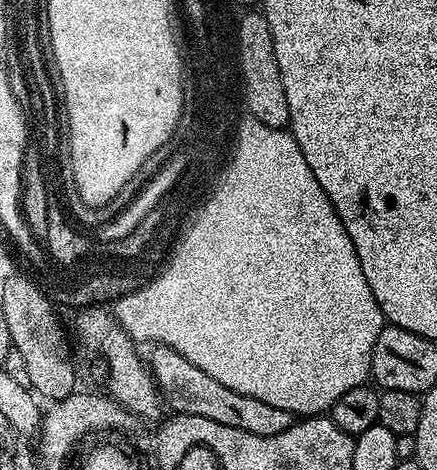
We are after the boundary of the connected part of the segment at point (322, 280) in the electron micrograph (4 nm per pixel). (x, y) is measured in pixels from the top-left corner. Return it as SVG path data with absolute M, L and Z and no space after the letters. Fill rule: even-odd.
M262 122L241 126L237 162L233 162L233 170L229 170L229 182L225 182L225 190L213 198L213 206L205 210L205 218L197 222L197 230L185 238L185 246L177 250L177 262L169 266L168 273L160 281L118 298L112 311L117 325L122 326L138 343L144 344L149 339L150 343L173 348L179 352L179 356L195 364L195 368L219 380L223 388L231 388L231 392L243 392L243 396L255 396L255 400L264 400L266 404L283 408L295 416L324 415L333 407L335 400L343 396L343 392L366 385L373 373L371 356L375 340L379 340L379 332L387 325L375 300L375 292L371 292L371 284L367 284L367 276L363 276L355 244L351 244L351 236L347 236L347 228L343 228L327 192L323 192L319 180L315 180L315 172L307 168L307 160L303 160L299 144L288 129L271 128Z

